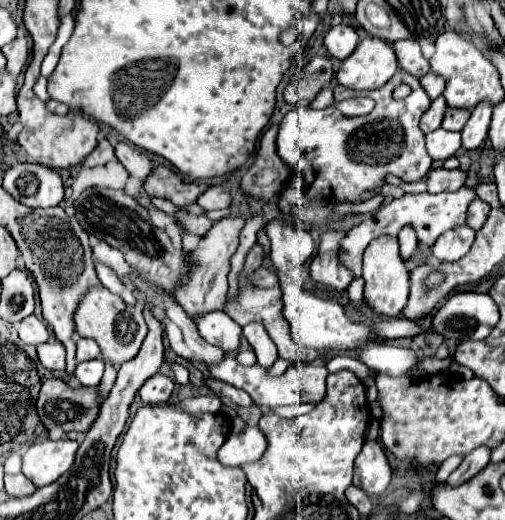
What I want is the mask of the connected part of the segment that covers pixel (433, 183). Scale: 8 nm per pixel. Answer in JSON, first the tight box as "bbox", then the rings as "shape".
{"bbox":[427,168,467,194],"shape":[[[437,168],[437,170],[431,170],[431,174],[427,176],[427,190],[431,194],[455,192],[465,184],[465,180],[467,180],[467,172],[463,172],[463,170]]]}

